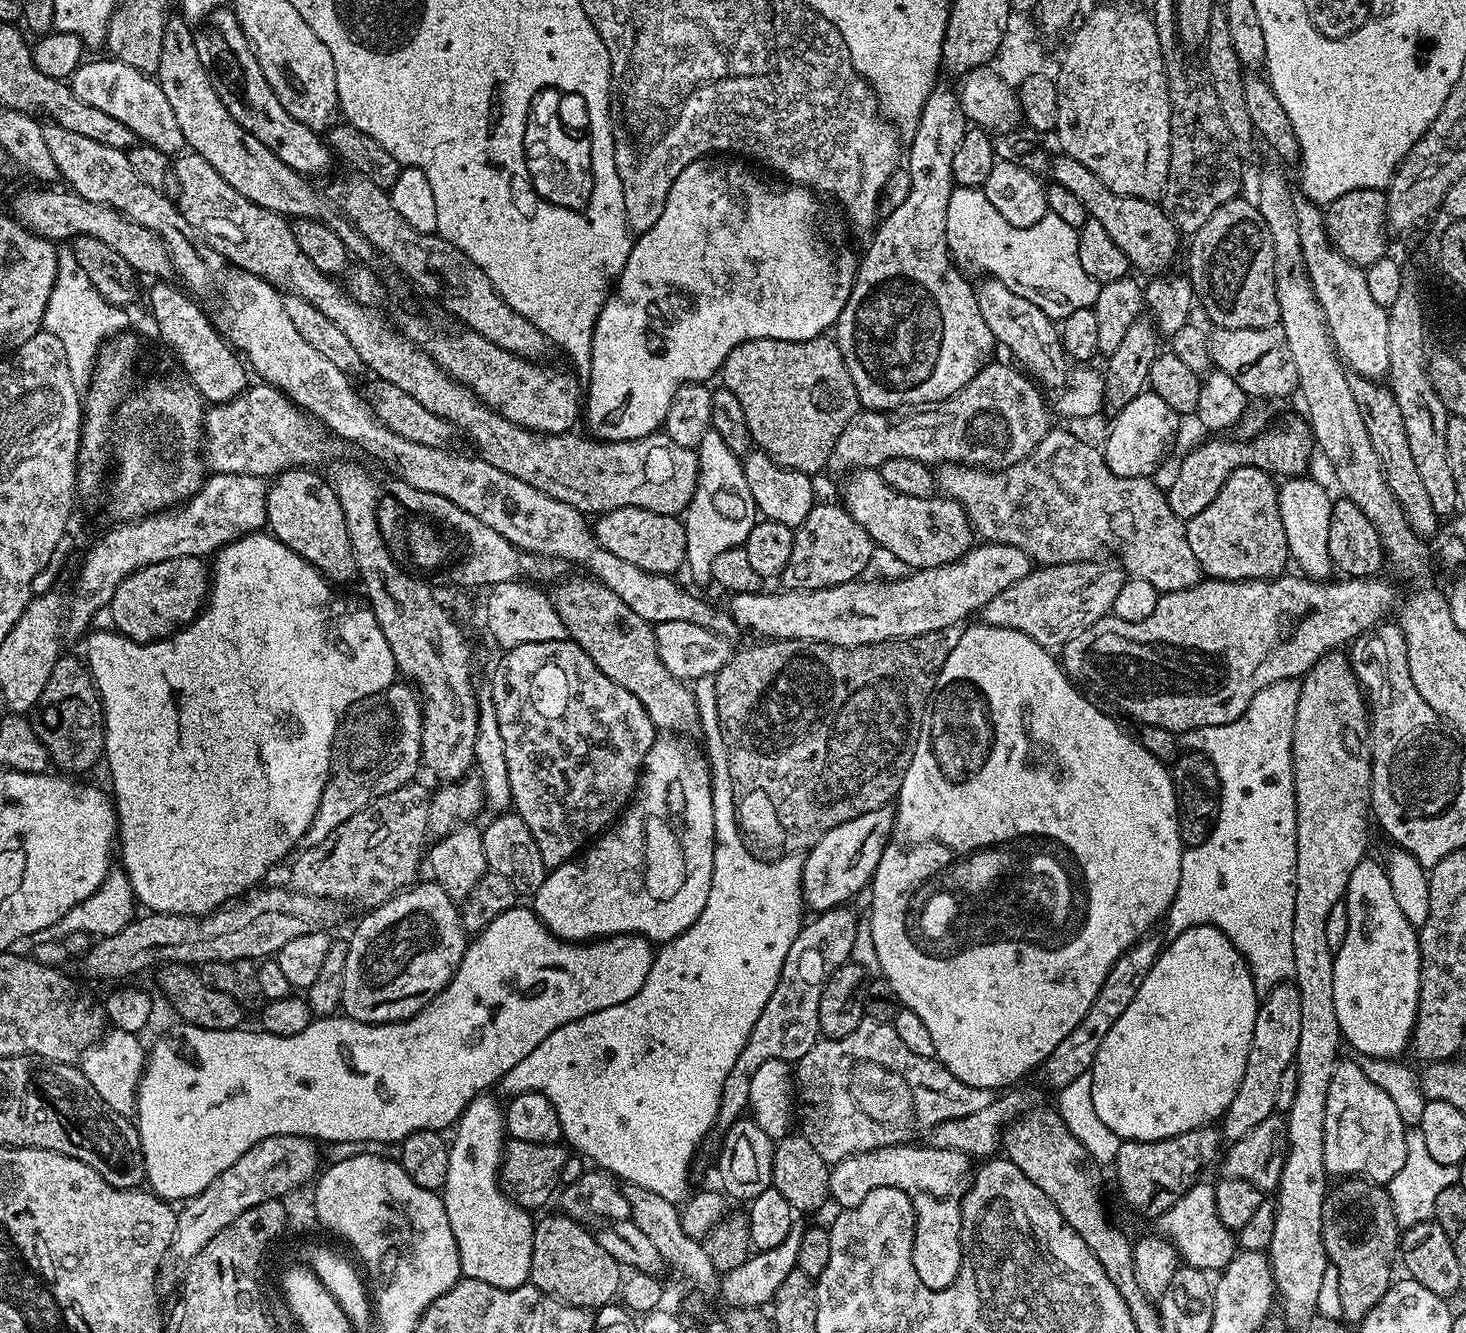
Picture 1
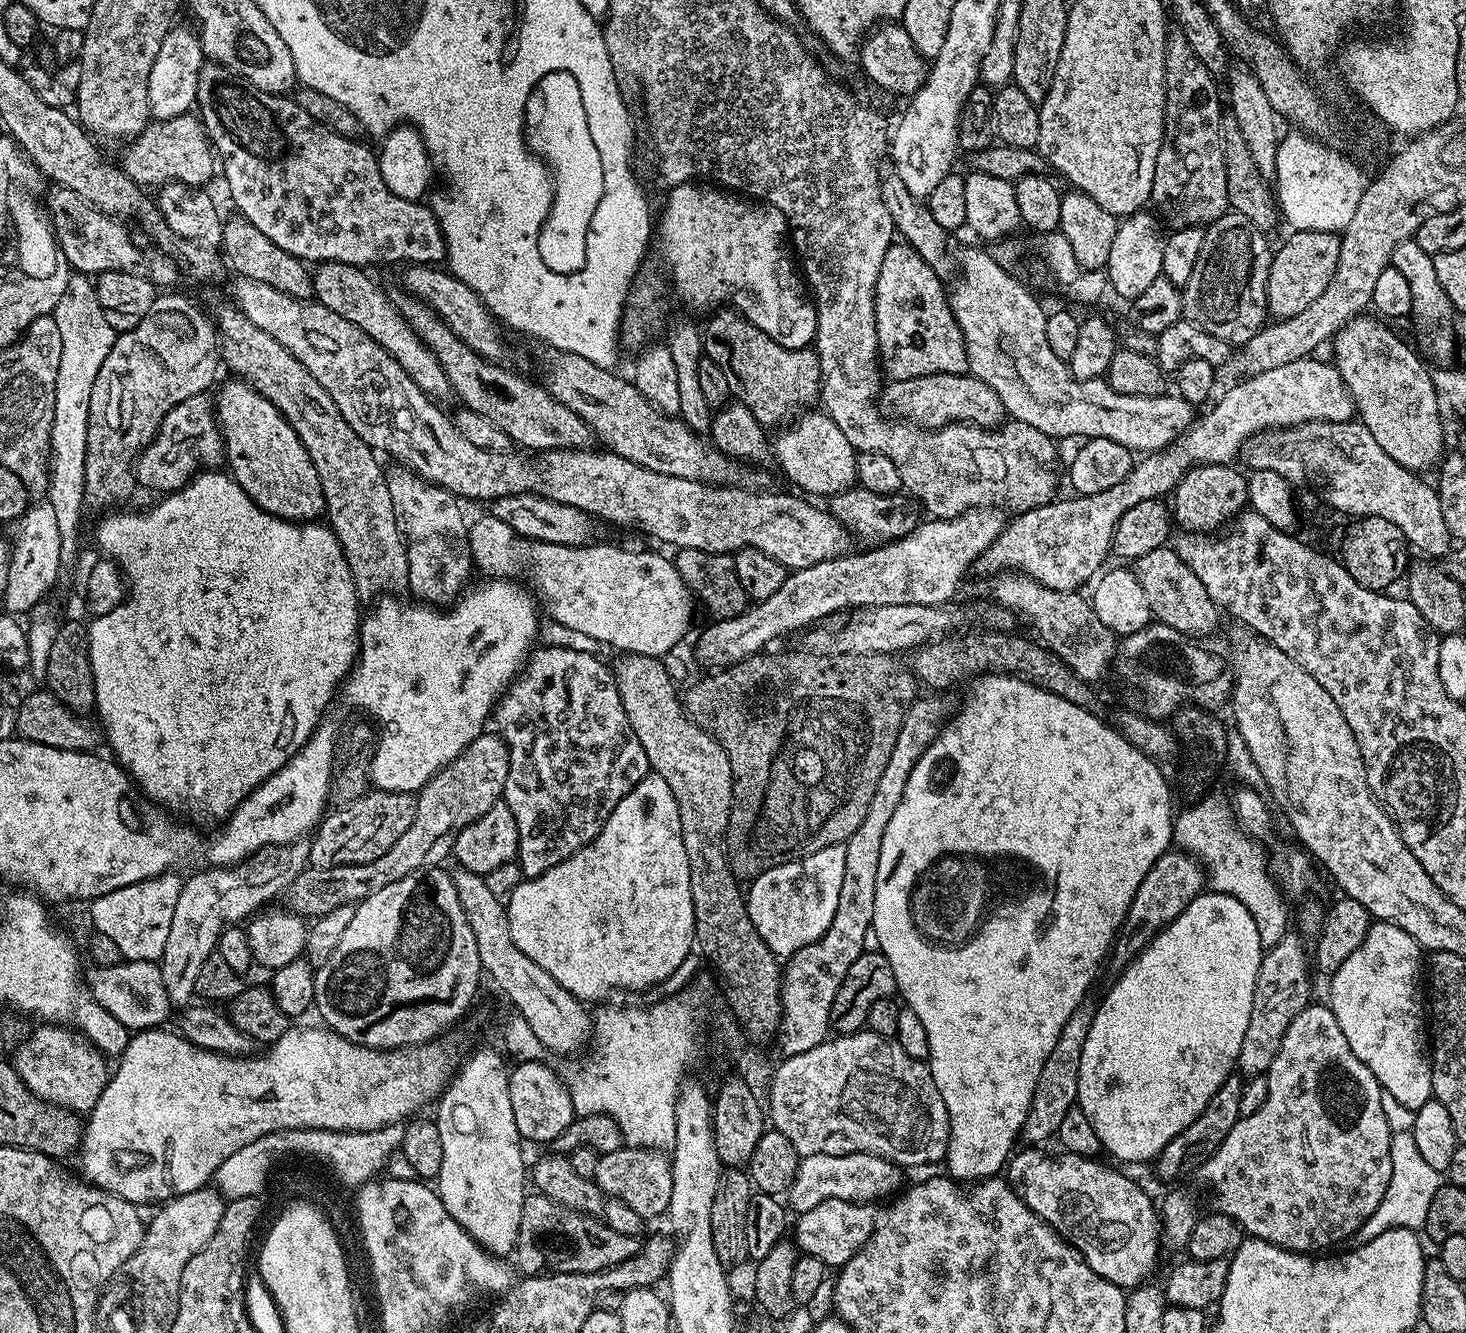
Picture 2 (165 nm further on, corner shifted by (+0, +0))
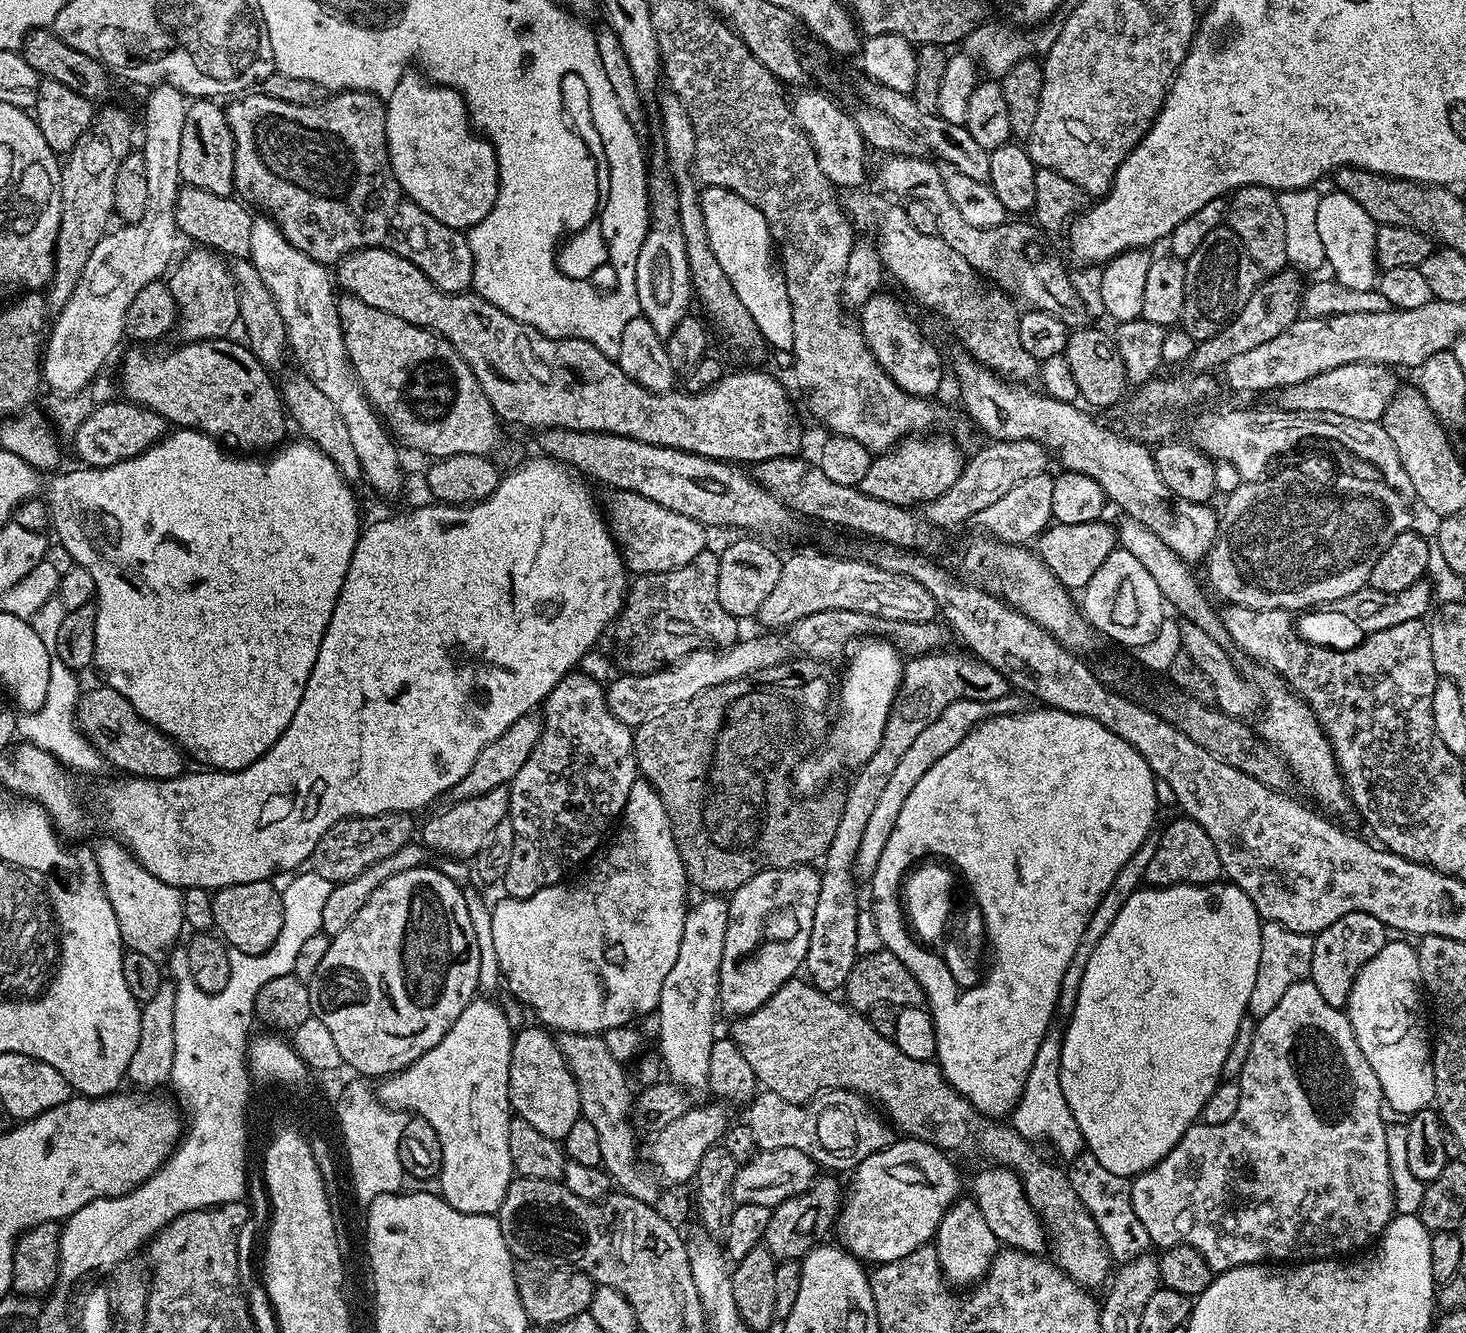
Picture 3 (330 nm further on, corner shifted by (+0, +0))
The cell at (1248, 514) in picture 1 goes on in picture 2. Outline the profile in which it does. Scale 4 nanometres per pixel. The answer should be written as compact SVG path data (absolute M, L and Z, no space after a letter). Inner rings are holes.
M1197 464L1176 483L1170 496L1175 523L1186 532L1215 533L1223 529L1233 516L1245 511L1248 503L1248 481L1245 473L1240 473L1232 464Z

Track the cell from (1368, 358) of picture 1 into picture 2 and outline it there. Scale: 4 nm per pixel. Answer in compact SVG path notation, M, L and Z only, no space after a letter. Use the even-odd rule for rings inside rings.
M1361 314L1336 333L1330 344L1336 355L1334 363L1352 396L1359 423L1374 434L1374 442L1378 442L1398 466L1424 474L1427 468L1435 469L1446 452L1446 424L1438 412L1432 373L1429 366L1420 361L1419 354L1387 328L1387 323L1376 320Z

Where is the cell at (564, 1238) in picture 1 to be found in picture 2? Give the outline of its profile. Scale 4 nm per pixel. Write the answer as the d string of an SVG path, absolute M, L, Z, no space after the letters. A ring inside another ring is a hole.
M528 1194L524 1198L514 1249L515 1267L520 1267L524 1276L539 1276L545 1269L552 1272L601 1272L627 1256L636 1255L641 1247L637 1237L614 1230L603 1219L575 1212L545 1196Z

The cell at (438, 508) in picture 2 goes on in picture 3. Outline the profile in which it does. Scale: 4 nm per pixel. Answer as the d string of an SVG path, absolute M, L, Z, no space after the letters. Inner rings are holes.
M264 214L253 219L250 250L252 264L269 287L284 319L287 345L291 355L293 352L300 363L299 371L313 380L318 390L322 390L322 394L334 402L334 406L338 406L338 414L342 414L342 422L346 422L346 430L354 441L363 479L368 479L369 486L378 495L388 500L394 499L404 488L404 476L400 473L401 449L360 387L360 381L352 369L340 325L338 292L334 287L333 273L314 258L302 254L302 250L295 248L284 237L276 221Z

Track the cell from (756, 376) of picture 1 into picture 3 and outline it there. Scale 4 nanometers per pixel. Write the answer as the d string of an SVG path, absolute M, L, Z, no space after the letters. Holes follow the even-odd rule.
M664 90L659 93L660 96L660 122L664 126L664 150L668 154L666 161L670 175L678 190L678 208L680 210L680 225L682 226L682 238L686 242L686 262L690 266L690 274L692 275L692 288L695 299L698 301L698 308L701 313L709 312L712 315L711 327L720 334L724 339L724 344L736 356L745 356L746 359L760 360L764 356L764 348L766 349L766 341L763 334L758 330L755 318L750 314L750 310L746 310L746 306L742 306L742 298L738 298L738 293L734 291L734 286L730 286L730 278L726 278L726 274L722 271L722 265L718 262L718 257L714 255L714 249L710 246L710 234L706 234L706 218L702 218L702 206L700 205L701 189L696 188L698 185L697 177L694 175L696 166L696 135L694 134L694 126L690 122L690 114L686 110L683 102L677 98L675 92Z

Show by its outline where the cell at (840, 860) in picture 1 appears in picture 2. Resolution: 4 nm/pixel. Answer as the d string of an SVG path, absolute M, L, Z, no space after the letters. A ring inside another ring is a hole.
M844 843L826 846L800 860L791 860L760 873L746 888L746 903L754 930L777 958L794 955L802 946L813 944L834 922L842 878L846 875Z

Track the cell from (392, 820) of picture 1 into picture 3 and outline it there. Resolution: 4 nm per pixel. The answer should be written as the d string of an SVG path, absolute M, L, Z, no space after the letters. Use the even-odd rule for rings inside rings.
M387 812L377 816L351 816L348 820L339 820L333 828L326 830L318 846L314 846L310 857L311 871L322 874L322 878L326 878L333 886L362 874L362 870L374 866L374 862L382 862L382 858L390 858L390 854L402 850L402 846L410 843L414 836L412 820L413 817L406 812Z

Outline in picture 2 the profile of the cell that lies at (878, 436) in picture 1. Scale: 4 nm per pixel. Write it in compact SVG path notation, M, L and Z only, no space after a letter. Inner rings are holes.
M926 374L909 380L894 380L883 385L878 397L879 407L885 416L907 420L922 428L940 428L943 424L977 424L979 428L997 427L1005 419L1002 398L971 374Z

